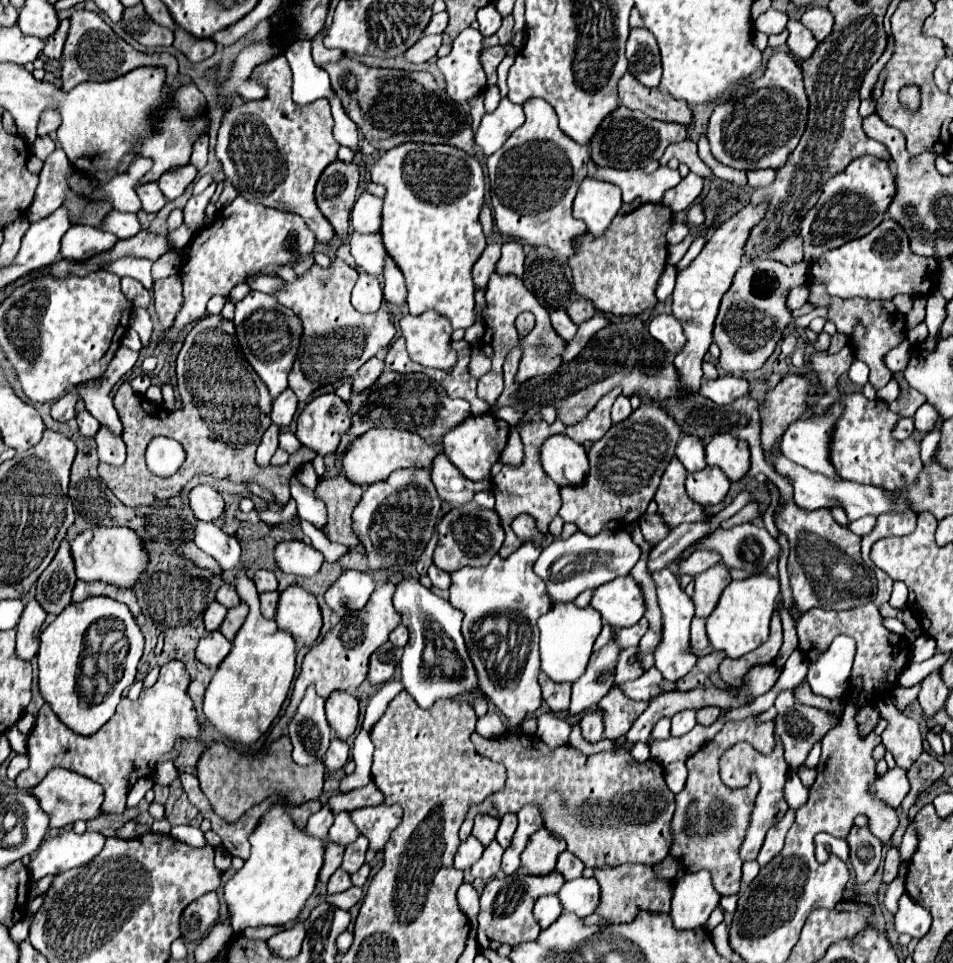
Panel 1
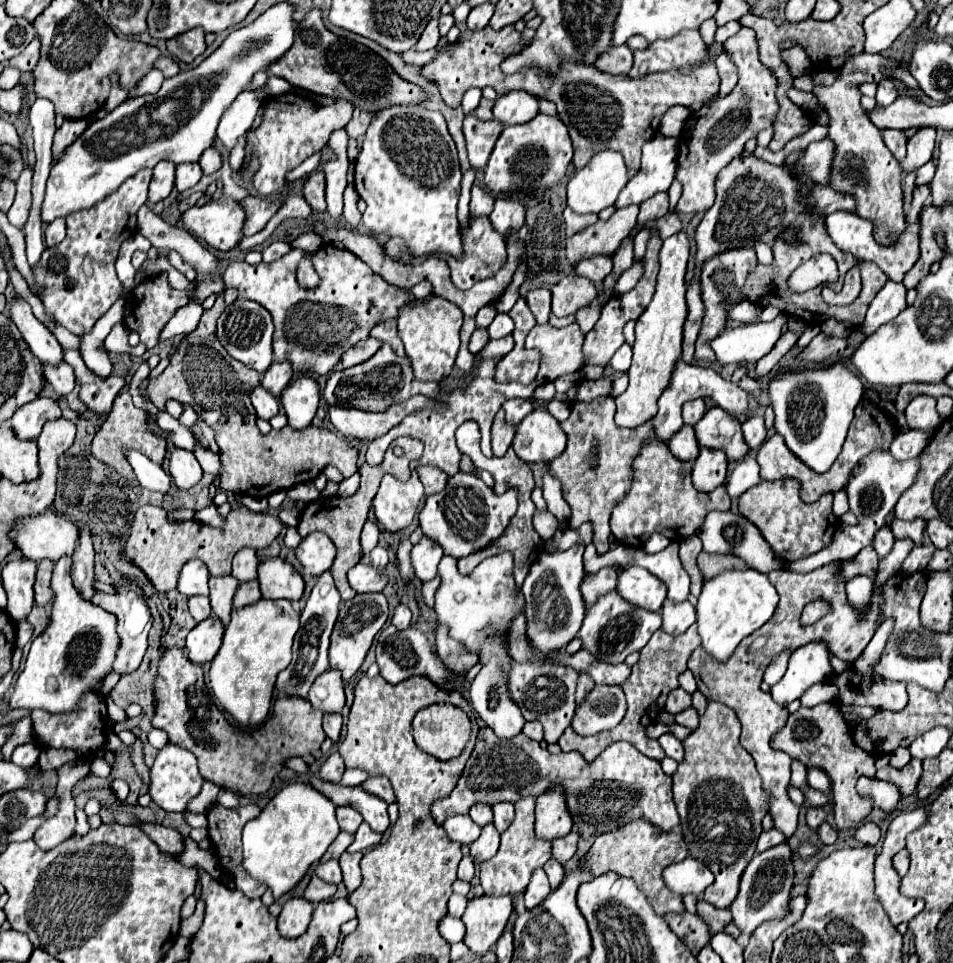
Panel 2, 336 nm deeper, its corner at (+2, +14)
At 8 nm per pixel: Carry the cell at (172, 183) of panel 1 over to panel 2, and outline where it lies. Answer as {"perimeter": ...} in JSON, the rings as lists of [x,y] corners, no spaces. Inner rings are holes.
{"perimeter":[[[178,164],[176,166],[176,190],[184,192],[192,188],[198,180],[202,178],[202,168],[200,164]]]}

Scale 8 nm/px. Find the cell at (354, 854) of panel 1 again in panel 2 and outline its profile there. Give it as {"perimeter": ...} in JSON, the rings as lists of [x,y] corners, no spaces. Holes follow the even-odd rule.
{"perimeter":[[[364,822],[358,832],[356,832],[356,840],[350,844],[348,852],[364,852],[364,850],[370,850],[374,846],[378,846],[382,840],[382,834],[370,830],[370,826]]]}

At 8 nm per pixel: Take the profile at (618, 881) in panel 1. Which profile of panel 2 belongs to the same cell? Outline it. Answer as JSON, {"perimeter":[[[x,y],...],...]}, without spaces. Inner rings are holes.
{"perimeter":[[[634,820],[614,832],[602,834],[594,840],[592,848],[588,850],[588,854],[584,858],[578,860],[578,868],[584,870],[588,868],[594,876],[600,876],[602,872],[618,872],[620,876],[628,876],[636,882],[638,890],[648,898],[650,906],[654,908],[654,912],[658,916],[664,916],[666,912],[674,912],[674,914],[682,914],[684,902],[682,898],[674,896],[674,892],[670,892],[664,882],[662,882],[662,870],[674,862],[680,862],[688,856],[688,848],[686,842],[682,838],[680,830],[672,830],[672,832],[662,832],[660,828],[654,828],[650,822],[646,820]]]}

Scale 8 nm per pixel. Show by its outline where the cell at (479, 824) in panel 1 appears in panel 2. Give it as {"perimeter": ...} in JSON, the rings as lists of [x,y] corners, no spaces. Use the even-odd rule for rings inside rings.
{"perimeter":[[[474,804],[472,808],[470,808],[470,818],[482,828],[482,826],[486,826],[486,824],[490,824],[492,822],[492,806],[488,806],[488,804]]]}

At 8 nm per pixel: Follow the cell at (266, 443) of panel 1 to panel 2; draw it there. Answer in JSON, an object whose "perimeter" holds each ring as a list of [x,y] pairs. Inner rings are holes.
{"perimeter":[[[256,386],[250,396],[252,396],[252,404],[254,404],[254,408],[256,408],[258,418],[270,420],[272,416],[278,414],[280,404],[278,404],[278,400],[276,400],[274,396],[270,396],[270,392],[266,392],[266,388]]]}

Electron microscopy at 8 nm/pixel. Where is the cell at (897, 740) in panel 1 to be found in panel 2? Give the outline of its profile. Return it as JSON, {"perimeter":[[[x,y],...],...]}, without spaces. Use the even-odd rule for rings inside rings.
{"perimeter":[[[912,758],[904,768],[894,768],[888,764],[876,772],[876,776],[882,780],[894,780],[898,784],[898,788],[902,788],[902,796],[914,794],[920,774],[922,774],[922,760],[918,760],[918,758]]]}

